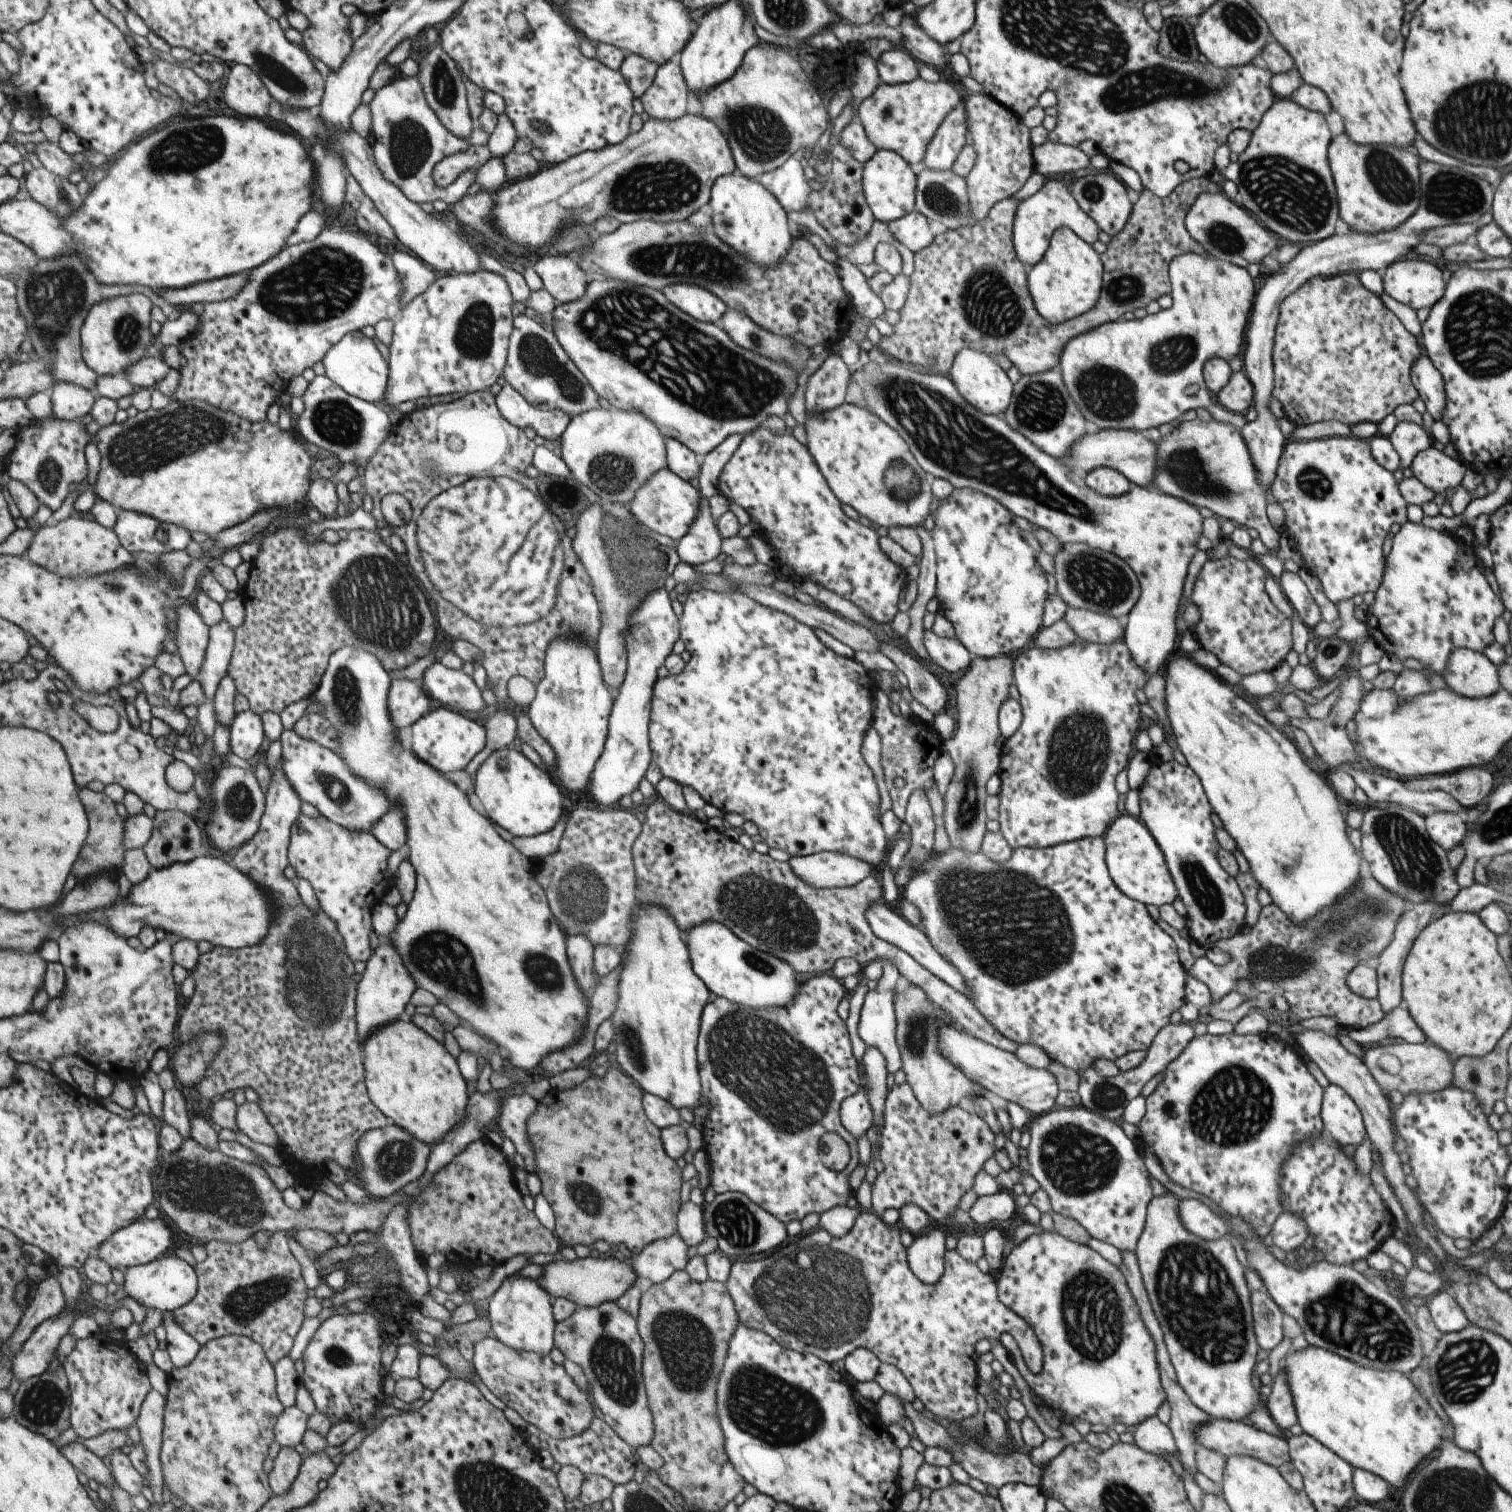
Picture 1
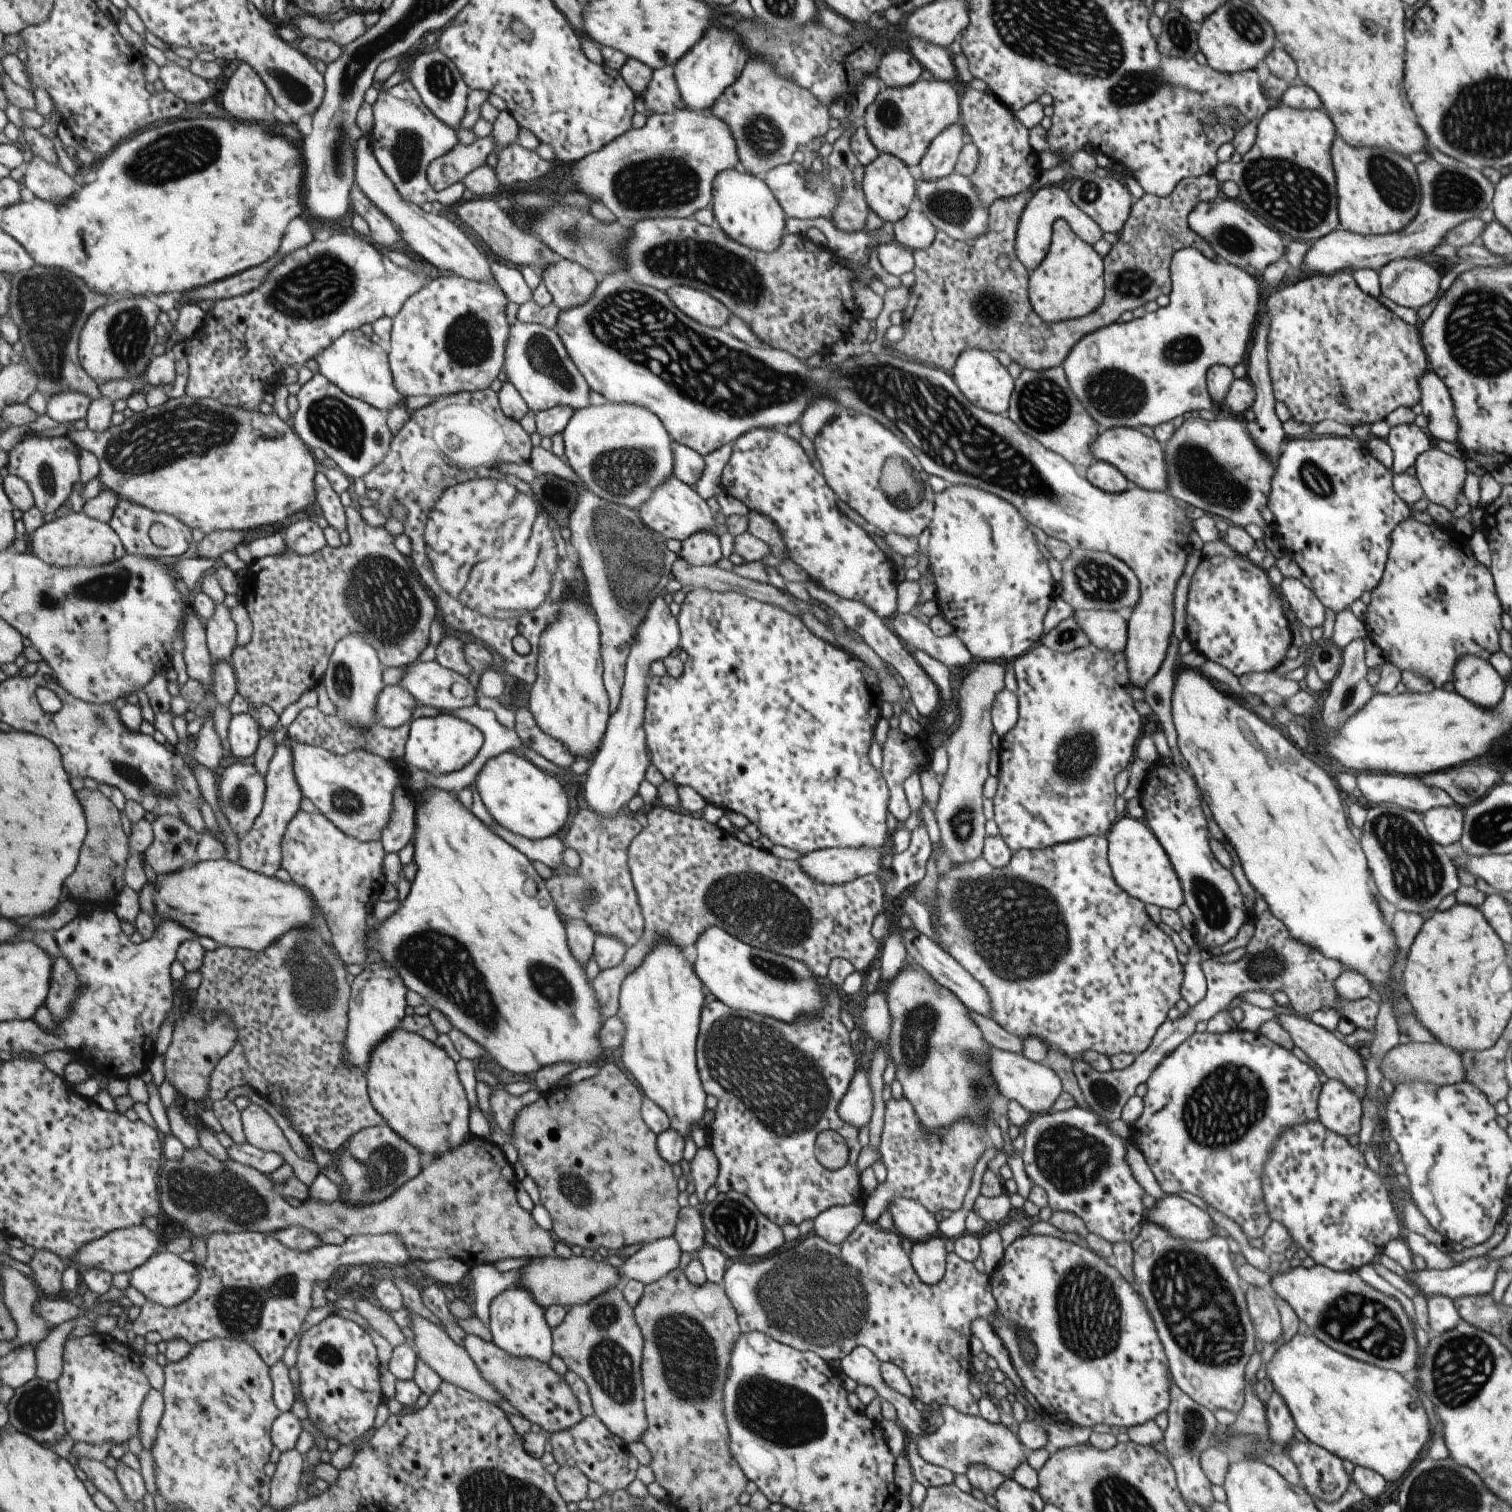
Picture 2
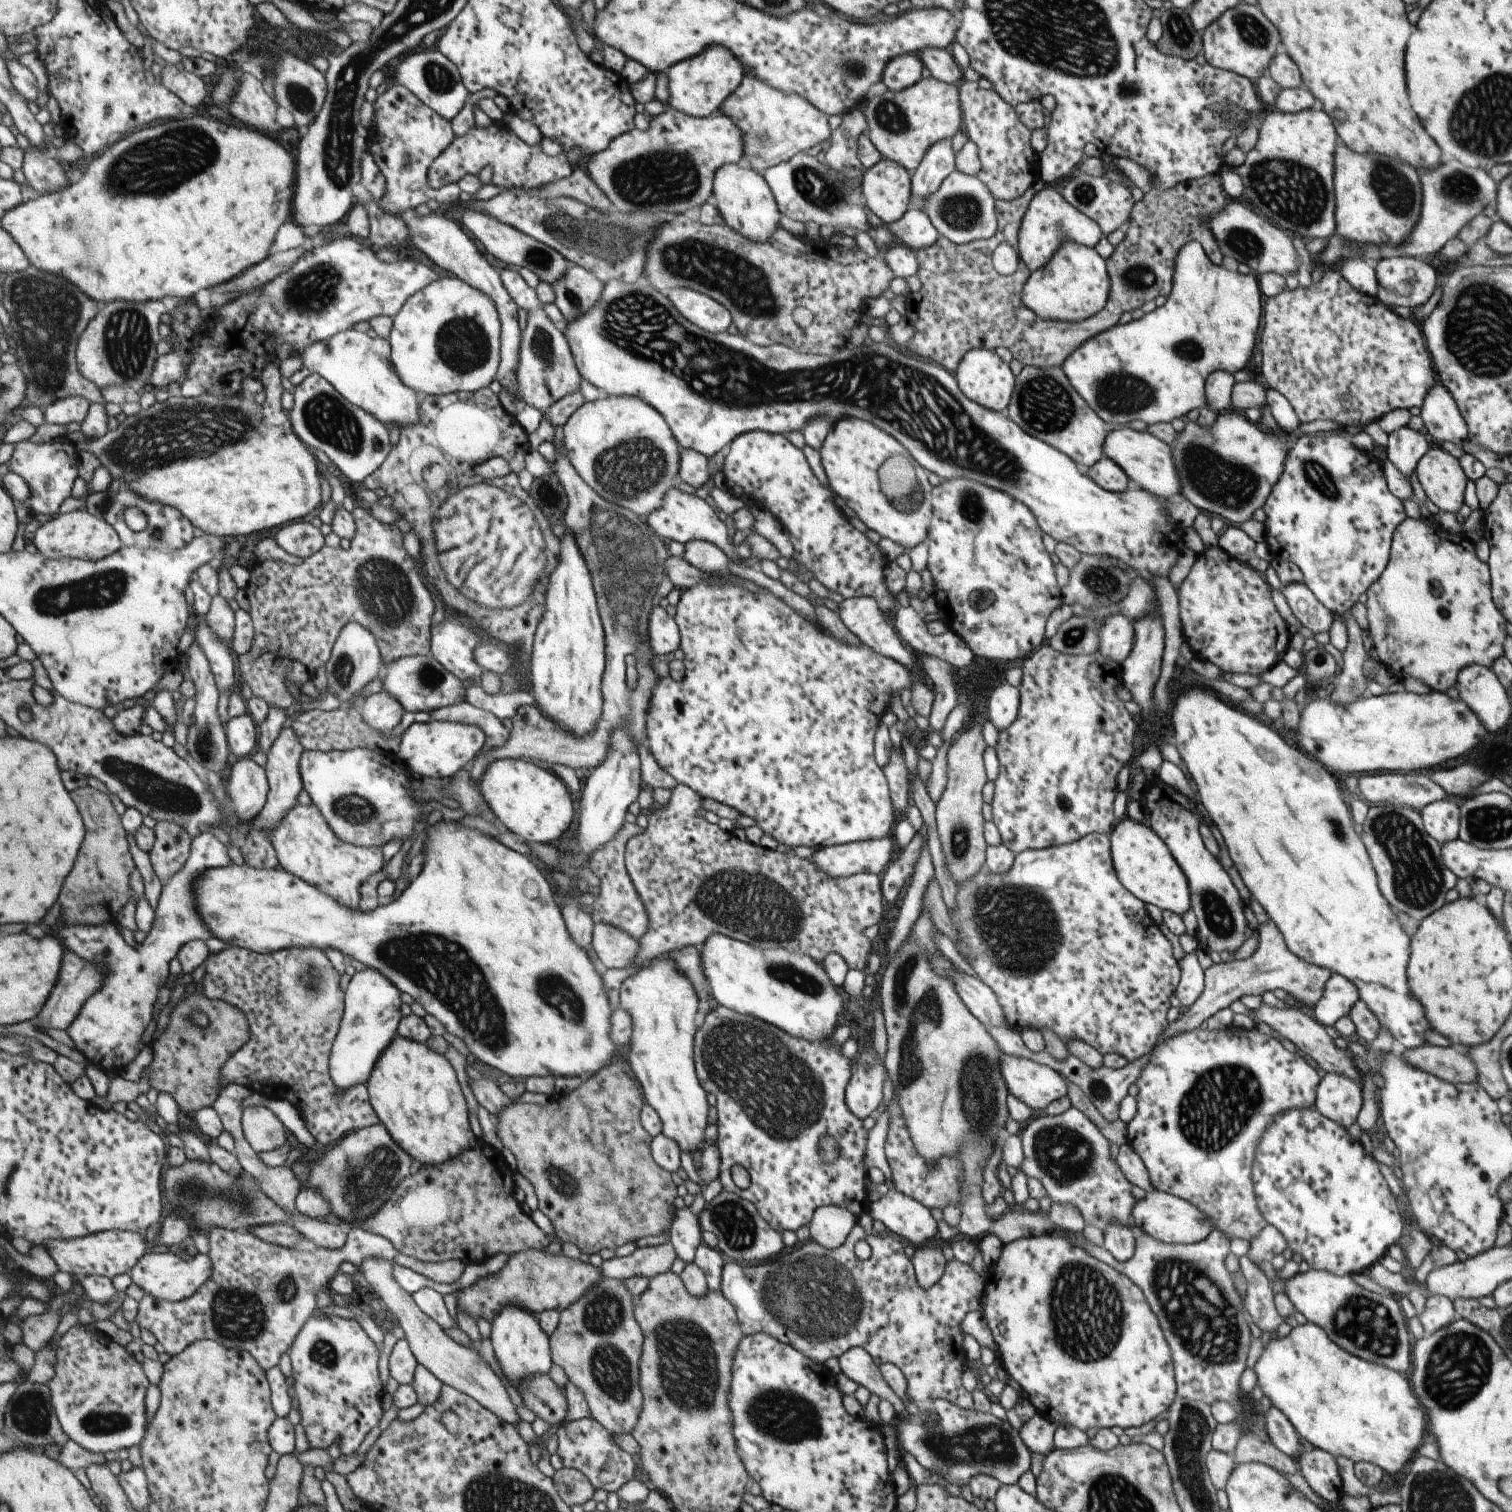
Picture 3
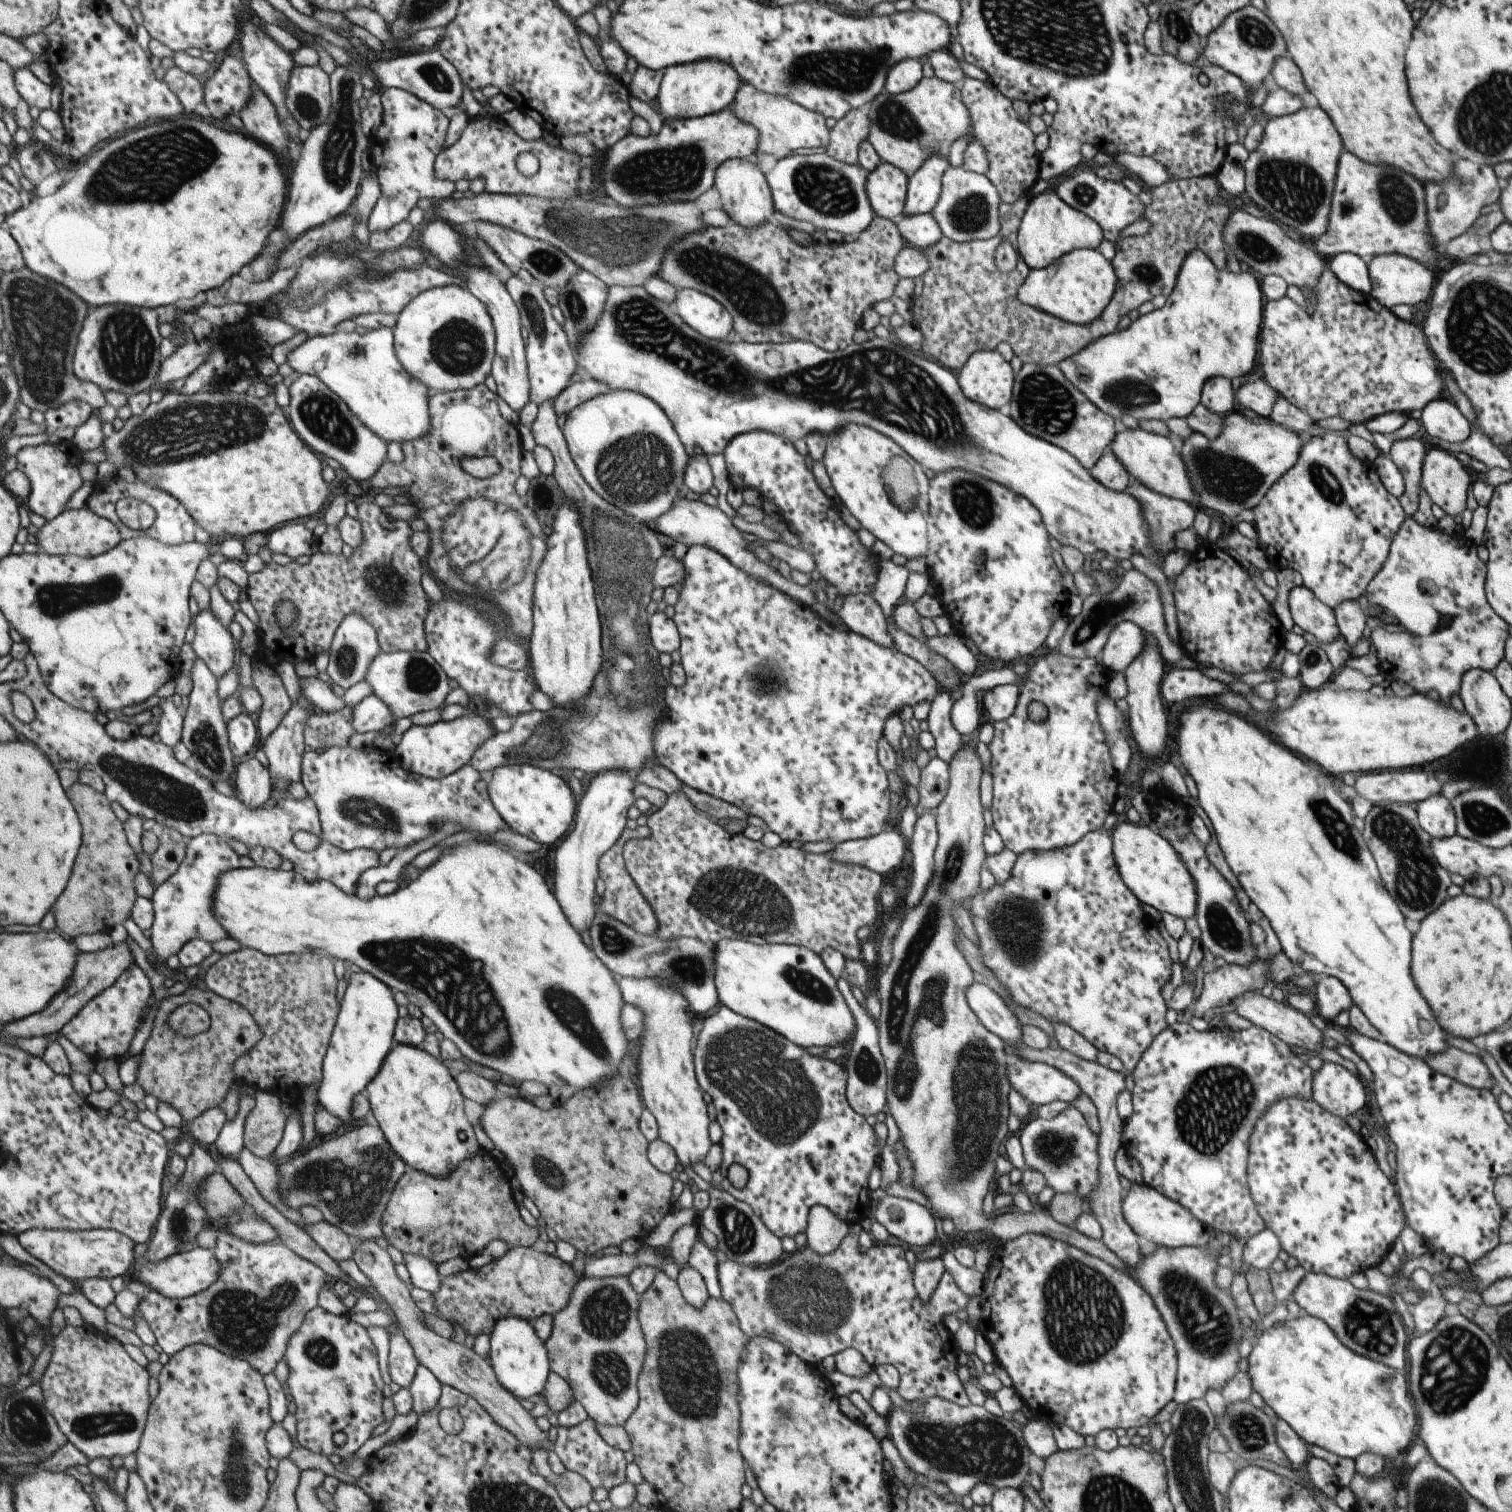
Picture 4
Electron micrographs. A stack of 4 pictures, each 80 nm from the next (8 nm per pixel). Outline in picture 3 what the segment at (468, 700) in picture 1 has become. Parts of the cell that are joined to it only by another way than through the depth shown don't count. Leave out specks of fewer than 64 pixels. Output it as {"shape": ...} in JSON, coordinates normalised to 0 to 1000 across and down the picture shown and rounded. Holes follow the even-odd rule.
{"shape":[[[285,433],[278,434],[267,434],[260,438],[254,438],[252,446],[253,456],[260,459],[269,471],[286,471],[290,468],[295,468],[304,466],[309,462],[309,456],[306,450],[296,444]]]}

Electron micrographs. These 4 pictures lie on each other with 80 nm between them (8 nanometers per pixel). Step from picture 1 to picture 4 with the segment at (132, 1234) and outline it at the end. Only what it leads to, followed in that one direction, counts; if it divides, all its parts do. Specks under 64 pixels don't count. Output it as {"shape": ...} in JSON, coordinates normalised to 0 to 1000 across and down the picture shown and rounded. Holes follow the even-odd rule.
{"shape":[[[22,812],[22,813],[14,815],[11,819],[14,825],[21,829],[22,833],[28,835],[34,840],[36,840],[38,843],[40,843],[48,848],[54,847],[55,849],[60,845],[73,847],[77,844],[84,843],[89,835],[91,822],[75,813],[54,814]]]}

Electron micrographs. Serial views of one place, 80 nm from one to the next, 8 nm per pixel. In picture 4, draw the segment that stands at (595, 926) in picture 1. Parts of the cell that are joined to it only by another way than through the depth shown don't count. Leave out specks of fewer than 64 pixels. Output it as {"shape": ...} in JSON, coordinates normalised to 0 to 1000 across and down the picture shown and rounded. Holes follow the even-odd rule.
{"shape":[[[421,546],[419,548],[419,549],[413,548],[406,560],[404,560],[403,563],[399,565],[396,571],[396,577],[397,577],[396,581],[400,584],[400,590],[397,591],[397,596],[395,597],[395,600],[394,601],[394,602],[400,603],[400,604],[404,606],[404,607],[409,608],[409,610],[413,611],[413,612],[416,612],[416,614],[419,614],[420,616],[423,616],[423,618],[425,618],[432,618],[435,616],[435,607],[433,607],[433,604],[432,604],[431,599],[428,598],[428,595],[425,594],[425,591],[423,590],[423,587],[420,586],[419,582],[417,582],[416,578],[413,576],[411,562],[415,556],[428,555],[429,552],[428,546]]]}

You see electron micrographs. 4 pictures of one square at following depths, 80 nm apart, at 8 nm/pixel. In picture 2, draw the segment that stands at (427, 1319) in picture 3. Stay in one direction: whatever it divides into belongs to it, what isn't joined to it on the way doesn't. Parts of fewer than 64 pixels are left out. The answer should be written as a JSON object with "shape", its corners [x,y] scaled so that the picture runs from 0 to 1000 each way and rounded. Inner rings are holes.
{"shape":[[[268,866],[271,867],[272,870],[272,876],[271,878],[272,878],[274,882],[273,888],[274,889],[274,893],[276,893],[278,899],[283,901],[294,913],[299,914],[307,919],[311,919],[312,921],[325,927],[333,926],[332,923],[321,913],[317,904],[314,902],[313,898],[310,895],[308,891],[304,890],[298,884],[296,884],[295,880],[288,877],[288,876],[282,873],[280,870],[274,869],[271,866]]]}

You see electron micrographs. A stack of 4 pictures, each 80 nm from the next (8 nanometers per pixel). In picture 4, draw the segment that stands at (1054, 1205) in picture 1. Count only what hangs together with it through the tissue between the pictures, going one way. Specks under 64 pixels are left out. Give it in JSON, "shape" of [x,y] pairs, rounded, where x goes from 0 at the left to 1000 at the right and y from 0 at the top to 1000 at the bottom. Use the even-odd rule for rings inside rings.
{"shape":[[[707,731],[695,741],[686,739],[677,744],[673,754],[678,772],[687,774],[698,790],[712,788],[719,796],[726,783],[726,751],[719,745],[716,736]]]}

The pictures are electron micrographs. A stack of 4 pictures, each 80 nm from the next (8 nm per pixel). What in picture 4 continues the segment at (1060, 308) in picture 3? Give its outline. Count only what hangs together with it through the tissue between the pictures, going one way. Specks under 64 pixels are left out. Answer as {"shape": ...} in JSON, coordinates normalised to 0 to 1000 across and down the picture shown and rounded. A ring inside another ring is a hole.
{"shape":[[[711,165],[692,177],[681,177],[677,182],[673,197],[675,201],[690,205],[700,212],[719,215],[724,212],[732,203],[737,190],[739,190],[739,183],[733,173],[725,165]]]}

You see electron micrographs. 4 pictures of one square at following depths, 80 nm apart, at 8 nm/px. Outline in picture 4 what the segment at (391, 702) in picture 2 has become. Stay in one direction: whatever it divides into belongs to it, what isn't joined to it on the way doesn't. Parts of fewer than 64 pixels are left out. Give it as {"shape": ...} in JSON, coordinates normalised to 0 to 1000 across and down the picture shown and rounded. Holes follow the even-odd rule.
{"shape":[[[247,459],[235,466],[233,473],[233,481],[237,485],[255,483],[261,478],[258,467]]]}

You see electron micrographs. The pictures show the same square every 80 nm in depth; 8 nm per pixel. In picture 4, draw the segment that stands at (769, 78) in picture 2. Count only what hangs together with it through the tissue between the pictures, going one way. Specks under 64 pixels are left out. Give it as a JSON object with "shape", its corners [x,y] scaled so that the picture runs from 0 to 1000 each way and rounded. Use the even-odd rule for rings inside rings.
{"shape":[[[490,55],[484,65],[483,70],[485,73],[485,77],[487,79],[497,82],[501,89],[501,98],[497,106],[500,107],[502,103],[509,102],[513,106],[521,104],[524,99],[528,98],[542,98],[548,96],[548,89],[545,82],[544,77],[542,77],[540,74],[535,74],[530,70],[527,70],[526,67],[518,65],[518,63],[510,63],[506,61],[502,61],[494,56]]]}

